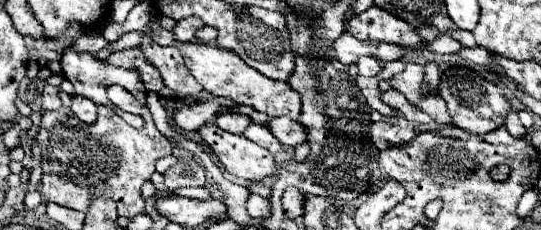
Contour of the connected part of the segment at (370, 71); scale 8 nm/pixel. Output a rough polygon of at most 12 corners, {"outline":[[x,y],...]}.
{"outline":[[370,56],[358,58],[358,74],[376,76],[378,62]]}

